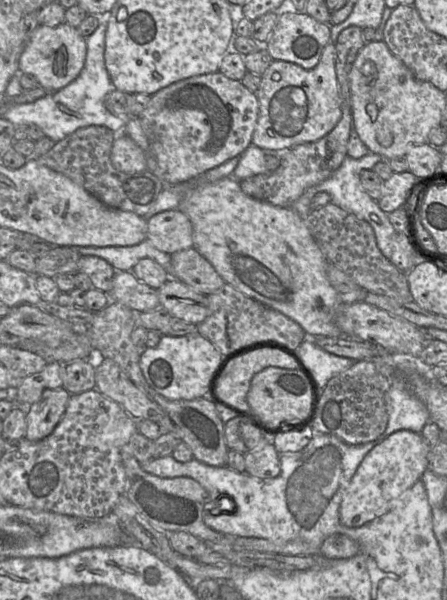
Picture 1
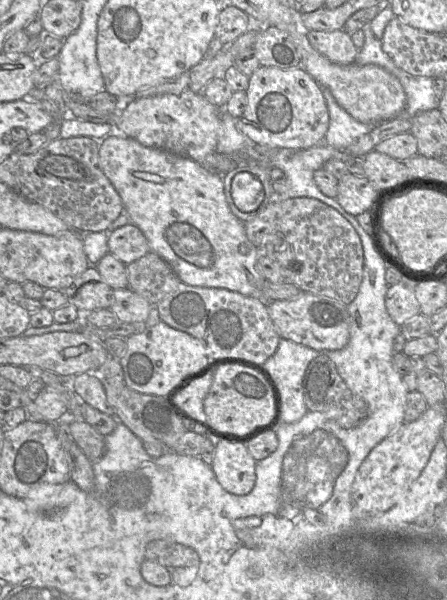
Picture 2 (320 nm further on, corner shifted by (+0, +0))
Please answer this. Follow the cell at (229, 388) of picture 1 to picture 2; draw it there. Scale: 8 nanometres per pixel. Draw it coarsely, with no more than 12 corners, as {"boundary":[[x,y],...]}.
{"boundary":[[215,371],[169,401],[181,416],[207,424],[204,400]]}

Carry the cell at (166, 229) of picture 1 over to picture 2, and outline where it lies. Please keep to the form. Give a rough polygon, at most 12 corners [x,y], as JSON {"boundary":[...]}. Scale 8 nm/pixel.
{"boundary":[[132,223],[109,233],[109,253],[125,265],[151,251]]}

